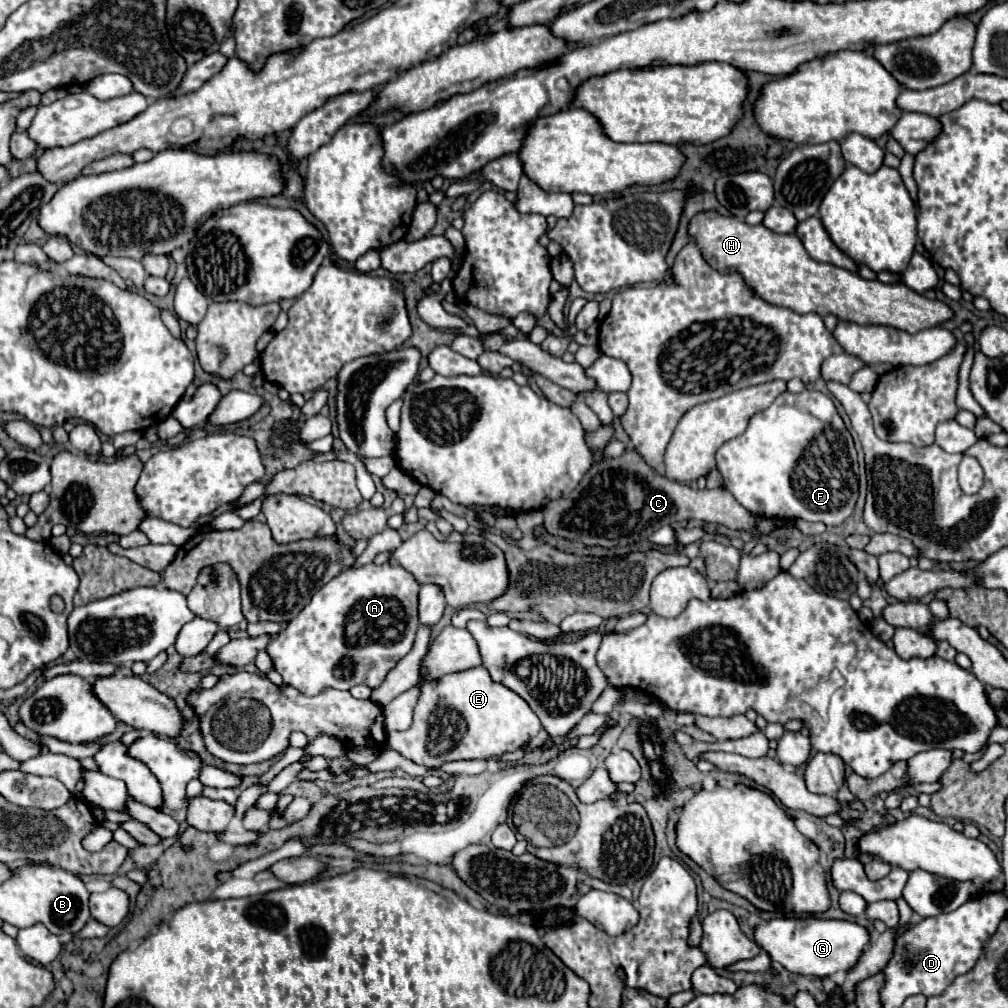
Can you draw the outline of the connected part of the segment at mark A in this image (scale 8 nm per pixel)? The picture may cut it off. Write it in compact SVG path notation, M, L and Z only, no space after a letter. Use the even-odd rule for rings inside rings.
M368 563L362 567L344 569L336 579L326 583L312 601L288 621L288 625L268 645L268 653L276 671L286 685L296 687L304 695L316 695L324 687L352 689L354 685L368 685L376 689L390 669L412 649L418 629L418 591L420 583L404 567L396 563Z

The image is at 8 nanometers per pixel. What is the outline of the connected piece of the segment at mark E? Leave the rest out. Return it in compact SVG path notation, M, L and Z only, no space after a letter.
M474 667L474 669L462 671L462 673L444 675L432 683L426 683L422 687L418 705L414 709L412 727L408 731L388 733L388 745L418 765L438 767L448 761L488 759L494 755L502 755L506 751L514 751L528 739L536 737L540 729L542 729L540 719L518 693L504 687L502 683L492 681L484 667Z

